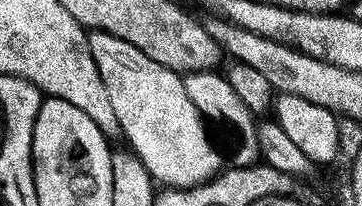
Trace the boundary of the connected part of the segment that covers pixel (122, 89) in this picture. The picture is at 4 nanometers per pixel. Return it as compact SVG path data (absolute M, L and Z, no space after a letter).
M102 30L93 31L89 35L92 60L96 60L96 68L100 72L100 80L104 80L104 88L108 88L108 97L112 99L112 108L116 112L118 129L121 137L130 141L129 149L143 162L144 168L155 183L166 188L175 186L197 186L198 183L213 178L223 169L224 162L214 151L210 138L206 135L207 123L188 94L184 92L182 78L166 66L156 64L156 60L141 56L126 58L130 45L128 40L120 40L116 36L106 34Z

